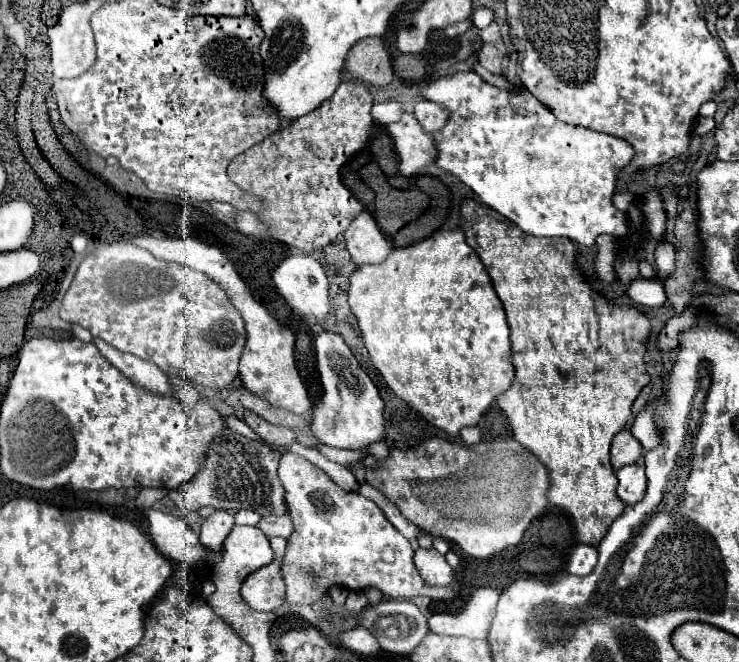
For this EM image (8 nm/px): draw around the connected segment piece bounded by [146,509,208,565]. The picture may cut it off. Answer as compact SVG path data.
M148 509L146 515L150 521L152 541L162 555L188 565L208 559L198 535L180 517L158 509Z

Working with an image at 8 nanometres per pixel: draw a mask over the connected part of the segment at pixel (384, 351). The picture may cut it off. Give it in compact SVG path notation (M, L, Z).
M460 229L454 231L436 231L424 241L418 241L408 247L394 249L388 259L382 265L362 265L350 275L350 289L348 289L348 305L360 325L364 345L368 349L368 355L372 359L372 365L380 371L386 385L402 399L406 401L414 411L418 411L428 423L434 427L446 431L448 435L456 437L460 435L460 429L472 427L480 421L480 417L486 413L486 409L492 405L492 401L510 387L514 381L514 365L512 365L512 351L510 351L510 329L504 317L504 309L500 305L500 299L496 297L496 291L490 283L488 273L484 271L484 265L478 261L478 255L472 247L468 247L464 233Z

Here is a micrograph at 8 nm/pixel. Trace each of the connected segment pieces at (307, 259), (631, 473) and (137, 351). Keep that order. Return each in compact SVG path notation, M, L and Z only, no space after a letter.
M296 253L286 257L272 273L274 285L278 293L288 301L288 305L306 317L326 319L330 315L330 303L328 303L328 279L324 273L324 267L312 257L304 253Z
M632 463L632 465L618 469L616 477L618 477L618 491L616 493L618 493L620 501L624 501L626 505L634 505L644 497L646 475L644 475L644 467L640 463Z
M128 241L100 243L84 257L62 301L60 317L72 325L88 329L94 337L122 353L132 353L154 363L170 383L180 379L204 389L228 389L238 377L238 361L246 343L246 329L240 311L228 301L224 289L204 273L178 263L160 261Z

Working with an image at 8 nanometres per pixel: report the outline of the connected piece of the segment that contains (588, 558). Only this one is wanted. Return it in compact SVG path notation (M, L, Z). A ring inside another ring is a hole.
M576 545L572 557L570 557L570 563L568 563L568 573L572 575L586 575L586 573L592 573L594 565L598 561L598 549L592 547L592 545Z

